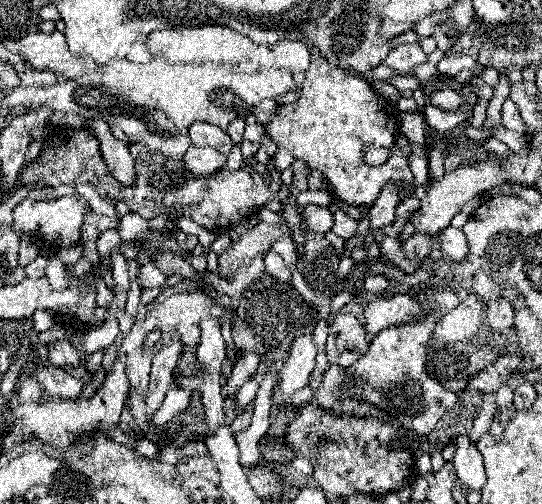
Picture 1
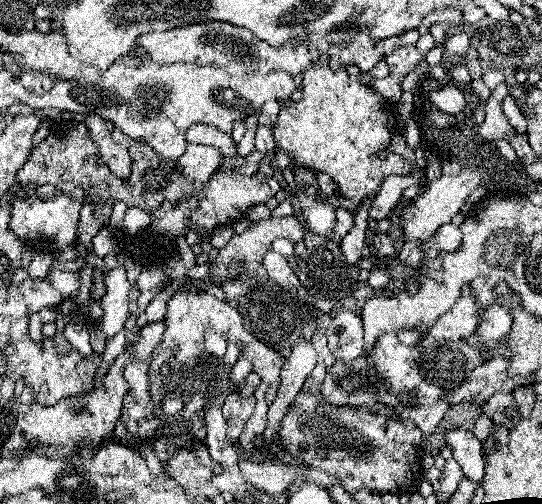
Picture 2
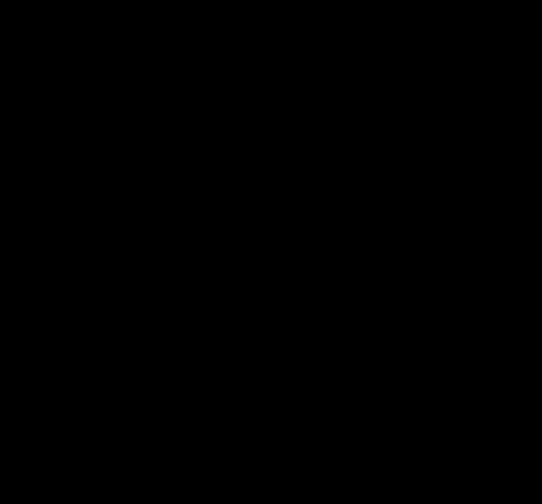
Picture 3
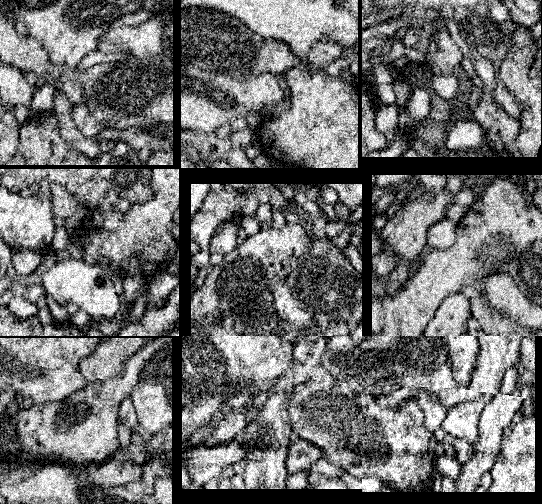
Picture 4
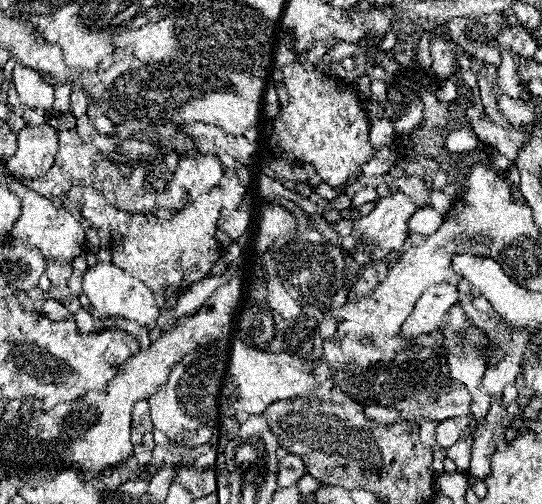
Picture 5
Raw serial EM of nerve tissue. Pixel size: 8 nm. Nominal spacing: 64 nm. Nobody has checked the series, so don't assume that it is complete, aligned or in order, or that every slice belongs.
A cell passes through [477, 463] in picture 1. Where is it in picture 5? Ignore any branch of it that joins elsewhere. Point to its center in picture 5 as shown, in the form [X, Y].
[447, 433]

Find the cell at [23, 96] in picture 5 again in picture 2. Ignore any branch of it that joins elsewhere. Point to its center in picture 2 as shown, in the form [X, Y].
[35, 82]

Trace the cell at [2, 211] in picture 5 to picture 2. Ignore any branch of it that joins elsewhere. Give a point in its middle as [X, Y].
[13, 149]

